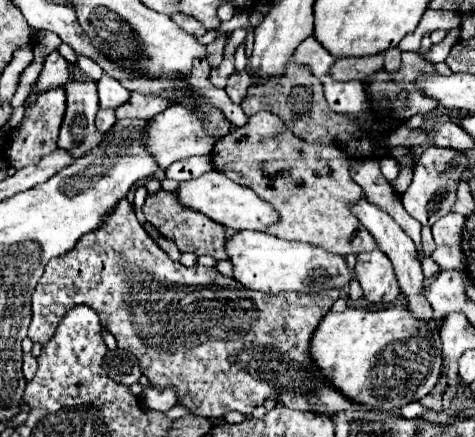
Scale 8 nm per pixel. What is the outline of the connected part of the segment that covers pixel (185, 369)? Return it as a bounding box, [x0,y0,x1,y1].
[28,200,376,418]

